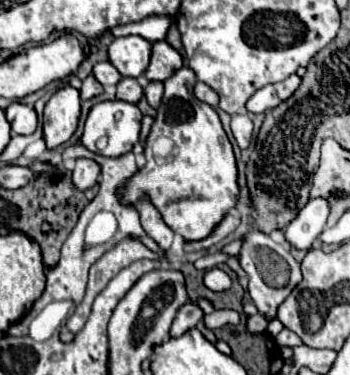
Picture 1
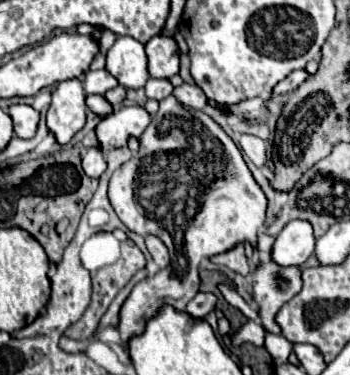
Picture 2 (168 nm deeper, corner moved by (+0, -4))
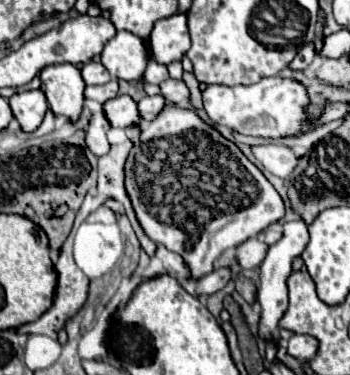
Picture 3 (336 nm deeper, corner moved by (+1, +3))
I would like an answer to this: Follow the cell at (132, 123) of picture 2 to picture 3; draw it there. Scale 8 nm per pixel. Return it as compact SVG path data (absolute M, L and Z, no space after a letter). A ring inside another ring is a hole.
M144 96L140 102L138 102L138 110L140 110L140 116L144 120L154 120L158 116L158 112L162 112L162 108L166 106L166 98L164 96Z

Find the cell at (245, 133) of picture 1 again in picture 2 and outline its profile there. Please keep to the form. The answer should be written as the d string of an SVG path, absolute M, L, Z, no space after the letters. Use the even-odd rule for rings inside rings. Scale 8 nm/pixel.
M243 133L241 139L239 139L239 145L241 145L243 153L245 153L257 167L263 167L263 163L265 163L265 143L263 143L263 139L259 139L259 137L255 137L255 135Z

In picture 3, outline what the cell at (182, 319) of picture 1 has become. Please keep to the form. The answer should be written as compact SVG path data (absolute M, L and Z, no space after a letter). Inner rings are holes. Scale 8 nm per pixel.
M214 268L210 274L202 276L198 282L196 282L196 294L214 294L218 290L222 290L226 286L226 282L232 278L232 270L230 268Z

